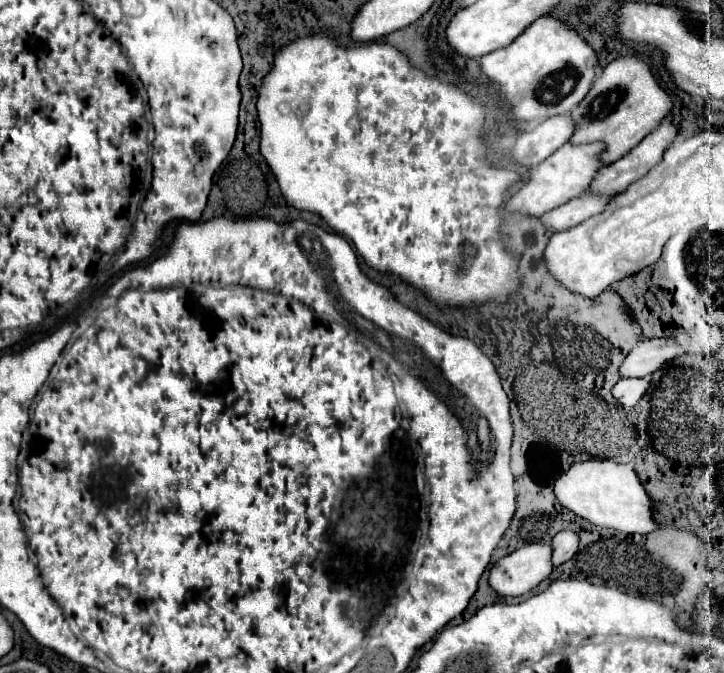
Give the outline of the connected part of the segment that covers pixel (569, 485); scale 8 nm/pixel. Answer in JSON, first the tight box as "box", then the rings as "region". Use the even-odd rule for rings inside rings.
{"box":[554,459,662,535],"region":[[[592,459],[584,463],[576,463],[556,479],[554,485],[558,501],[570,509],[574,515],[590,521],[598,527],[610,527],[622,531],[626,535],[646,535],[662,525],[654,519],[654,501],[644,489],[636,469],[632,463],[614,463],[610,459]]]}

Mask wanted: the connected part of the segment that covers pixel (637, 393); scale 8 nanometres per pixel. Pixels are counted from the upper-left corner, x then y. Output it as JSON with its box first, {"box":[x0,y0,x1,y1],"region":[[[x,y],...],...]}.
{"box":[612,377,652,407],"region":[[[640,377],[640,379],[622,379],[614,385],[612,393],[614,399],[622,405],[622,407],[634,407],[638,405],[638,401],[644,397],[644,393],[652,387],[652,379],[648,377]]]}

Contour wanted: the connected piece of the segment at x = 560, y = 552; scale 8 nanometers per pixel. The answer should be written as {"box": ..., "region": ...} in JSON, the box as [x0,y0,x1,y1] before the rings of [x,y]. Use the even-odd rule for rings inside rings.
{"box":[552,531,578,567],"region":[[[560,531],[554,539],[552,539],[552,547],[554,547],[554,553],[552,553],[552,561],[554,561],[554,567],[566,563],[568,559],[572,559],[572,555],[578,551],[578,533],[576,531]]]}

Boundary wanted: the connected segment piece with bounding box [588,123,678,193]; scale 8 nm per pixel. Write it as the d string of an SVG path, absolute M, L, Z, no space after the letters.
M662 123L656 131L644 137L644 141L636 149L632 149L628 155L600 169L588 193L624 191L630 183L642 179L654 165L662 161L664 151L674 143L676 135L678 135L678 129L672 123Z

